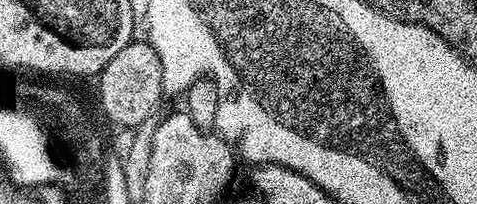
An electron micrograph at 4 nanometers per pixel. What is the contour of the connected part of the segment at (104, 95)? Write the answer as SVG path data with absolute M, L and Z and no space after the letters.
M133 39L98 74L99 81L99 105L103 113L115 125L131 125L138 127L142 121L152 120L155 108L159 100L165 97L163 91L163 68L161 59L157 59L157 51L145 41Z

